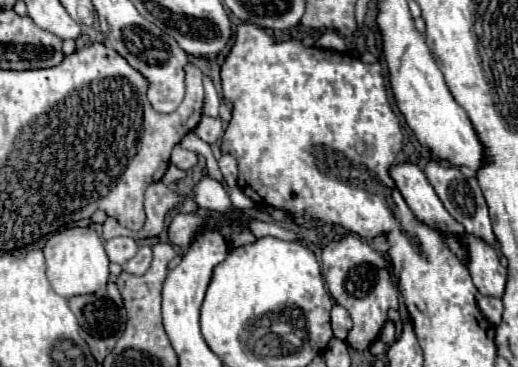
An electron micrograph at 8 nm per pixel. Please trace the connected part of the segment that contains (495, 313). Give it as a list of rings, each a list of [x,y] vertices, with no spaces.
[[[476,295],[476,303],[480,307],[480,311],[484,313],[484,317],[492,323],[492,325],[498,325],[502,321],[502,301],[500,299],[486,299],[486,295]]]

